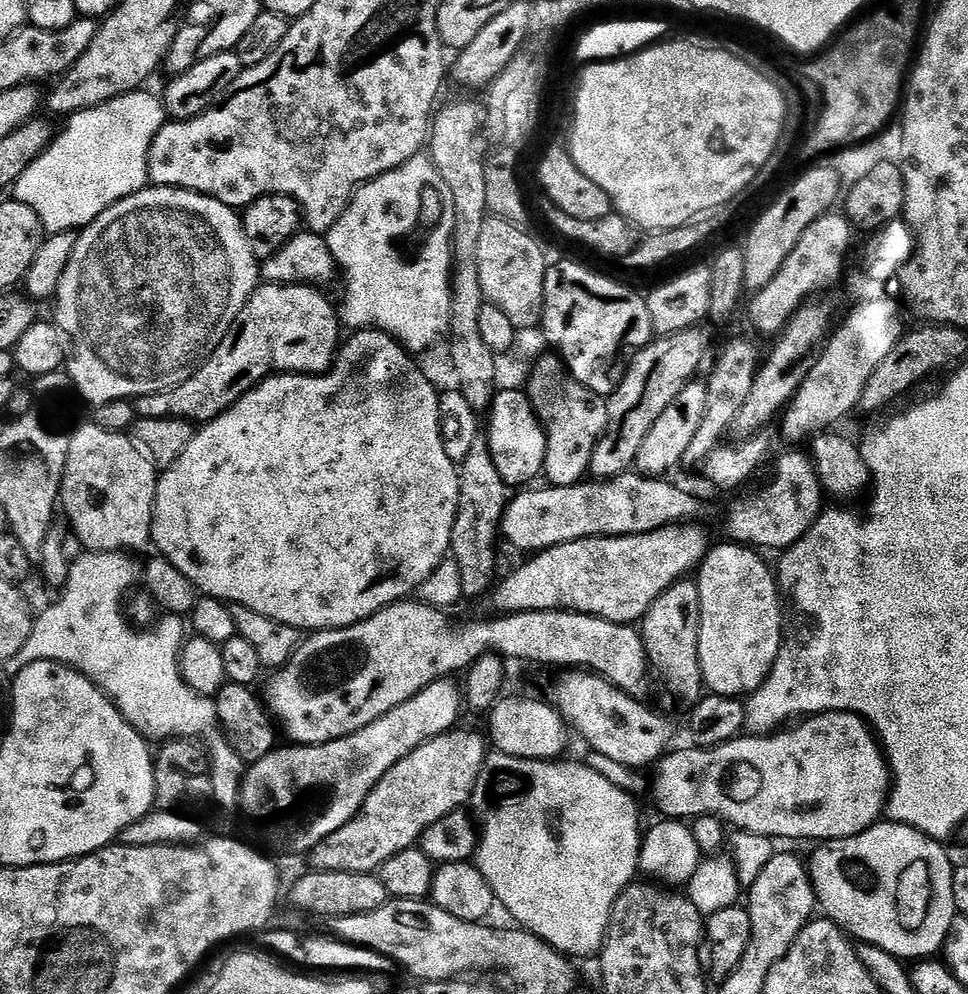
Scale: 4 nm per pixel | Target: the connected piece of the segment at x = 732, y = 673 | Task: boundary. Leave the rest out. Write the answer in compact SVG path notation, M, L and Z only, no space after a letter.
M727 542L728 544L720 544L711 549L708 555L704 557L699 565L700 580L698 579L698 587L700 589L700 645L698 646L698 654L700 655L700 665L702 666L702 674L707 691L712 691L716 696L727 696L733 698L747 698L753 692L757 692L759 688L763 688L772 674L774 662L779 658L782 645L780 639L784 636L784 616L780 613L780 592L776 589L776 580L772 577L772 572L768 569L768 564L764 560L760 560L761 553L753 550L751 547L735 542Z

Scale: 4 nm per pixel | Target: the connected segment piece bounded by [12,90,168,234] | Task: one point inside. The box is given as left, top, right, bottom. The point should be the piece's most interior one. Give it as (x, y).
(102, 157)

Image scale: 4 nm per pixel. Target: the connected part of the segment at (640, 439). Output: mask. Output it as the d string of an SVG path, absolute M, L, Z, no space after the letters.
M706 326L688 328L686 331L663 337L661 339L663 341L652 344L652 352L650 354L658 356L658 352L660 352L662 358L658 360L660 366L658 366L656 374L650 380L648 396L646 396L644 403L641 403L640 410L636 414L632 414L630 420L626 421L632 422L632 424L624 422L618 426L618 436L616 439L612 438L608 442L606 442L607 440L597 441L590 463L591 473L595 477L609 479L633 467L641 446L652 429L653 424L664 414L669 405L677 399L684 389L687 388L692 380L690 378L701 366L712 338L709 330L704 327Z

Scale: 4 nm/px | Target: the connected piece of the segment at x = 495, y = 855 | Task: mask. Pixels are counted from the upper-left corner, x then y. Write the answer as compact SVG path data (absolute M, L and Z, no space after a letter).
M492 754L487 757L480 771L479 783L500 784L500 788L477 787L474 793L474 805L480 812L484 812L484 826L482 822L482 839L475 854L474 863L492 887L492 894L497 905L500 904L513 916L515 923L525 932L533 932L539 940L544 940L551 948L569 957L592 956L603 949L608 939L608 925L612 922L612 911L617 898L637 879L640 867L640 845L642 843L642 827L640 828L640 808L636 805L637 797L614 786L596 770L587 767L584 762L577 762L571 758L557 758L554 760L520 760L516 756Z

